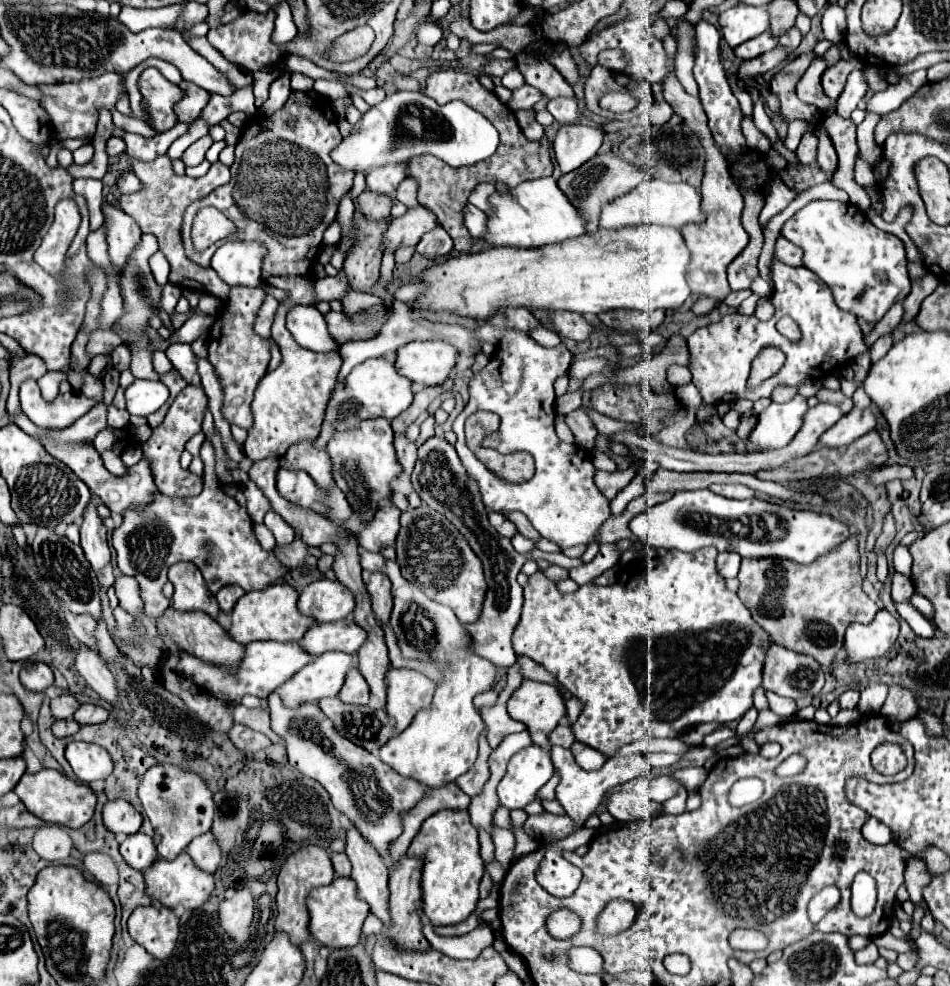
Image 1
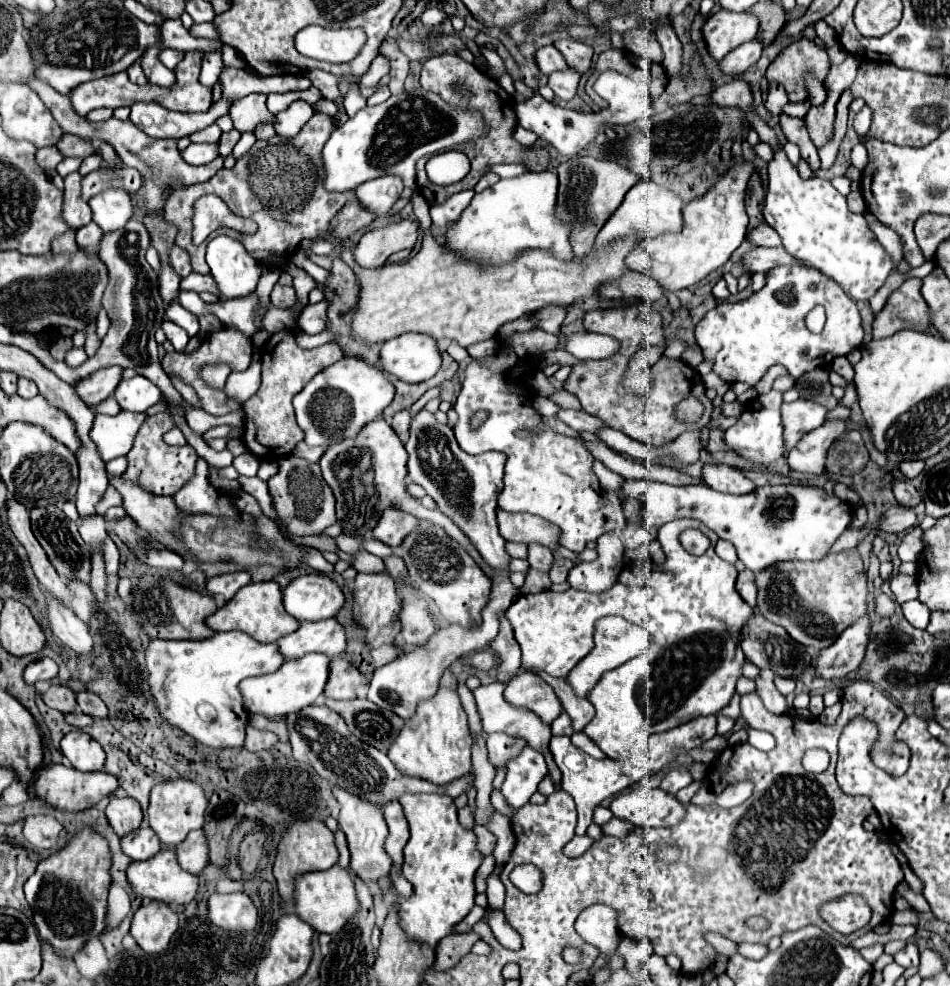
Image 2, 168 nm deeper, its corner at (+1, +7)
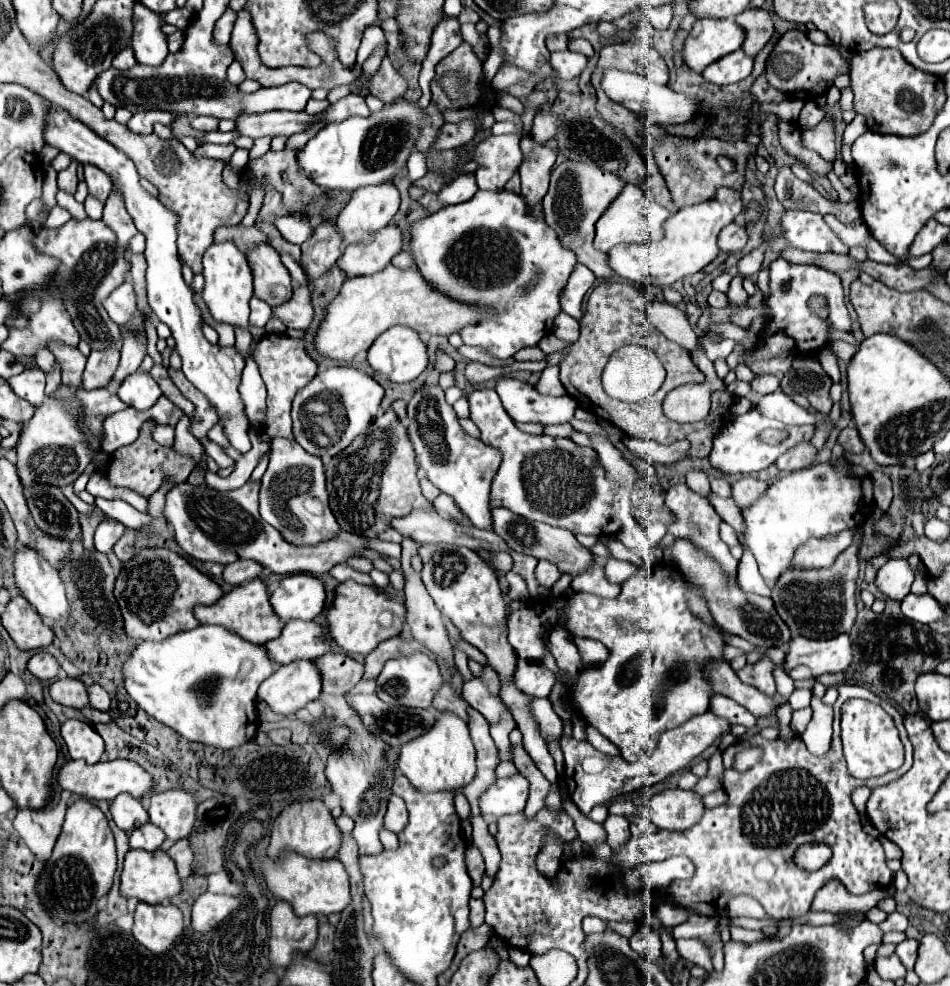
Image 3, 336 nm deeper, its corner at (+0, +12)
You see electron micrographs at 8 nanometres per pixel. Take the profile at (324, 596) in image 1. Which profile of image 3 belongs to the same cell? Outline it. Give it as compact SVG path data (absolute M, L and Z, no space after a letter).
M291 574L271 594L271 608L283 620L313 620L325 606L323 582L311 574Z

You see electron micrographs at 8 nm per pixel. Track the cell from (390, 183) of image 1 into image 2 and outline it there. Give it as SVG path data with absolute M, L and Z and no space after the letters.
M376 177L374 181L366 181L356 189L356 199L370 209L374 215L384 215L398 201L404 185L400 177Z

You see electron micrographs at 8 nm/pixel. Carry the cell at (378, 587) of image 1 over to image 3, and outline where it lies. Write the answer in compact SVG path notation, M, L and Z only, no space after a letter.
M343 582L335 588L333 606L329 606L327 610L329 636L339 648L351 654L369 654L377 648L377 644L397 636L403 630L405 612L407 612L405 604L391 602L383 592L377 592L371 586L363 586L357 582Z

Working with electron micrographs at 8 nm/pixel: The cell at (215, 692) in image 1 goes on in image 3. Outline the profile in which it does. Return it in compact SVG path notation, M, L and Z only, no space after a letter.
M197 626L193 630L169 636L163 642L141 642L123 662L125 690L139 708L179 732L183 738L223 750L237 748L255 738L259 728L259 718L255 710L257 688L273 672L275 664L269 660L263 646L251 644L219 626Z

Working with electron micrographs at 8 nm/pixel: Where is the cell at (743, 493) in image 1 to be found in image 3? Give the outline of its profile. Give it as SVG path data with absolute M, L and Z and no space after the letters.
M741 476L733 482L733 500L741 510L749 508L759 496L763 496L763 492L767 492L767 488L769 484L755 476Z

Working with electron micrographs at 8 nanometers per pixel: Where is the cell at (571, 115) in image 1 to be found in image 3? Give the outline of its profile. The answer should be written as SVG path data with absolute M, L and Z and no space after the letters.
M563 50L563 52L553 52L551 54L551 64L553 64L553 70L561 78L571 80L571 78L575 78L575 76L581 74L581 70L587 64L587 58L583 54L579 54L579 52Z

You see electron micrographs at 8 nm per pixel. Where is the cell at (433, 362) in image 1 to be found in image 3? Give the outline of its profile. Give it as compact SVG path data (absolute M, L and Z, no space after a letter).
M407 326L385 330L369 348L369 366L391 382L411 382L427 368L427 346Z

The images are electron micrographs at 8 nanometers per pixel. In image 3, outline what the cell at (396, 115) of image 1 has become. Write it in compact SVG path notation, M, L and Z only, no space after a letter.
M399 98L387 104L383 110L369 118L353 116L339 124L329 124L319 130L307 144L297 152L299 170L309 176L321 188L337 188L353 192L367 184L381 184L383 180L399 178L417 138L419 128L425 124L425 116L415 102Z

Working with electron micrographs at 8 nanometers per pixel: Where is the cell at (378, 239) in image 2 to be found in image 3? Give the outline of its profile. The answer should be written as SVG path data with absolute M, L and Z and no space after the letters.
M385 226L381 228L373 242L359 246L347 246L343 256L337 260L337 268L347 276L367 276L383 270L395 254L399 254L403 248L403 236L397 226Z

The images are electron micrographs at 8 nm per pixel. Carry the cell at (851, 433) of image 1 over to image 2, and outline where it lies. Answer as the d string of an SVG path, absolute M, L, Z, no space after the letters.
M850 419L826 421L818 429L806 433L806 437L802 437L802 441L788 455L790 469L800 471L800 473L822 475L826 451L834 443L834 439L838 439L848 429L848 423Z

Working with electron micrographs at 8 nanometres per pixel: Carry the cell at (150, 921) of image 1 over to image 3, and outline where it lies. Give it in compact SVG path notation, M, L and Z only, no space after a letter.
M139 902L131 932L149 952L161 954L183 934L183 914L173 904L151 906Z

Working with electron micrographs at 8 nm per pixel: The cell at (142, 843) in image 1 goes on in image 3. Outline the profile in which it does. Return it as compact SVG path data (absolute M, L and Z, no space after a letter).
M147 822L145 826L141 826L141 828L137 828L129 834L131 848L141 848L141 850L147 850L147 852L157 850L163 844L163 840L165 840L163 830L157 828L155 824L151 824L151 822Z

